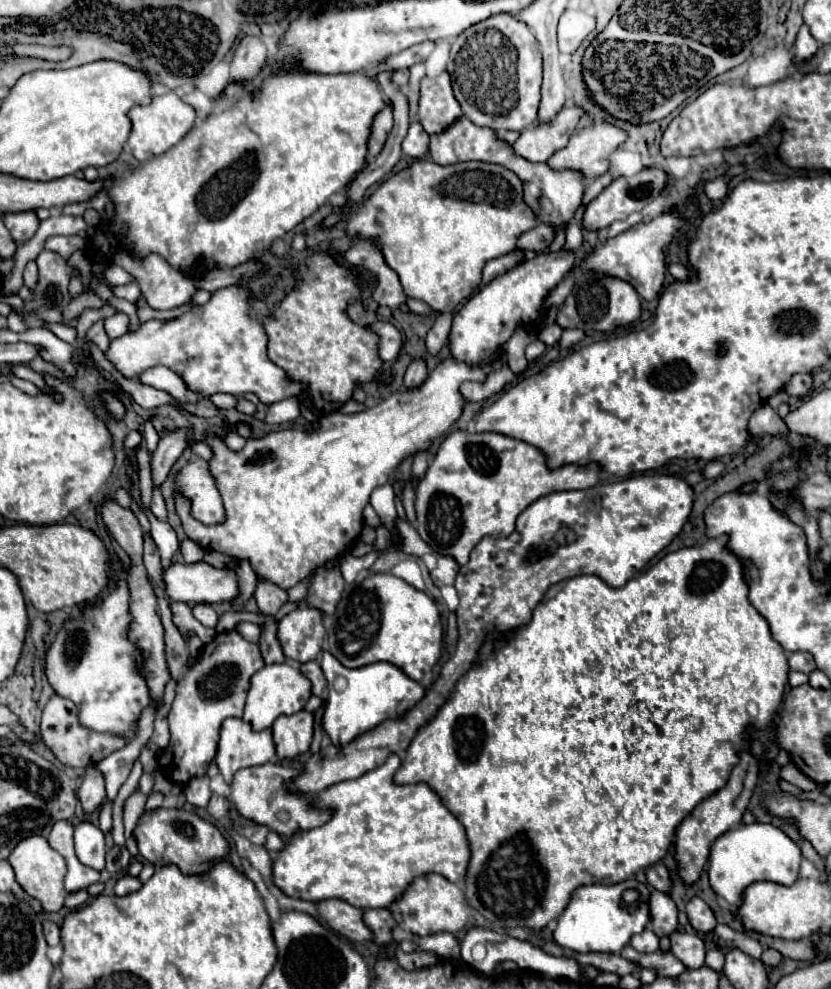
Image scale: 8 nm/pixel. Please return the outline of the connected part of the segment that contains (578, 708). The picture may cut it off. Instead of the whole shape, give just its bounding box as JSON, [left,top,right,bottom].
[395,537,787,933]

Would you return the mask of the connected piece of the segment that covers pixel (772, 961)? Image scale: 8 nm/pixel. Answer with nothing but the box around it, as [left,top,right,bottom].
[761,949,783,967]

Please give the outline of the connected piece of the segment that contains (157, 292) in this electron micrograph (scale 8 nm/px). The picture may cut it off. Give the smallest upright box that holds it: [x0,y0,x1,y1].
[111,253,197,311]

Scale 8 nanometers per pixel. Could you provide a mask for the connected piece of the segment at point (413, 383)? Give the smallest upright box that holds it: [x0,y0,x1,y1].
[405,361,427,389]

